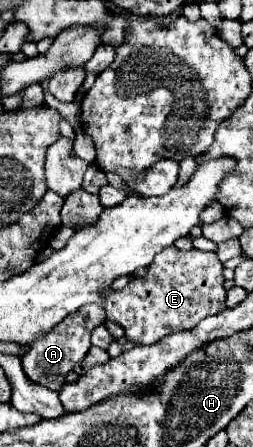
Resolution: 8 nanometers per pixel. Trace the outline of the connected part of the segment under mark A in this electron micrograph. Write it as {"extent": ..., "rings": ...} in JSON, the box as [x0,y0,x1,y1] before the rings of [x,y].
{"extent":[22,304,106,390],"rings":[[[86,304],[78,312],[68,314],[48,334],[42,334],[32,344],[28,344],[28,352],[22,356],[22,366],[26,376],[38,384],[48,384],[50,390],[60,390],[66,374],[86,356],[90,348],[90,332],[98,324],[104,324],[104,320],[106,316],[100,304]]]}

